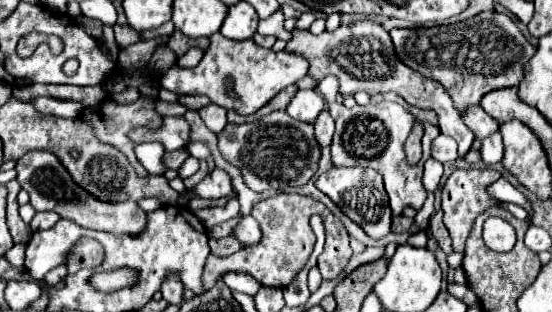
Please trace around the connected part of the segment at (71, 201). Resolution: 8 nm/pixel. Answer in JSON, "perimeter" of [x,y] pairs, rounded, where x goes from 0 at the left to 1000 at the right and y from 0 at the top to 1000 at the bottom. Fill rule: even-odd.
{"perimeter":[[[54,484],[43,503],[33,510],[29,529],[33,548],[33,580],[40,593],[40,606],[47,606],[54,619],[54,657],[65,676],[98,676],[109,696],[130,702],[134,715],[156,728],[156,734],[170,734],[170,740],[196,740],[196,747],[228,747],[228,753],[250,753],[264,734],[264,676],[257,676],[250,663],[250,651],[243,644],[225,644],[214,657],[196,657],[185,644],[174,644],[167,625],[152,619],[152,606],[145,606],[127,554],[116,542],[116,529],[87,484]]]}

